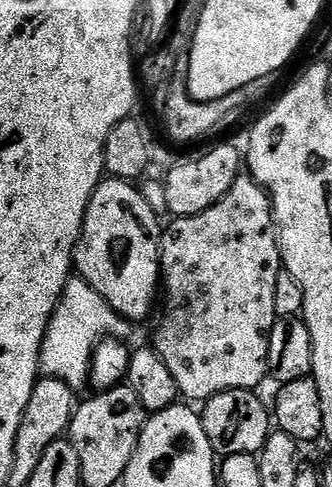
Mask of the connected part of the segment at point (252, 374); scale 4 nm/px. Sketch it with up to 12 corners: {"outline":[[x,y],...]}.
{"outline":[[266,189],[160,233],[152,348],[187,402],[267,380]]}

